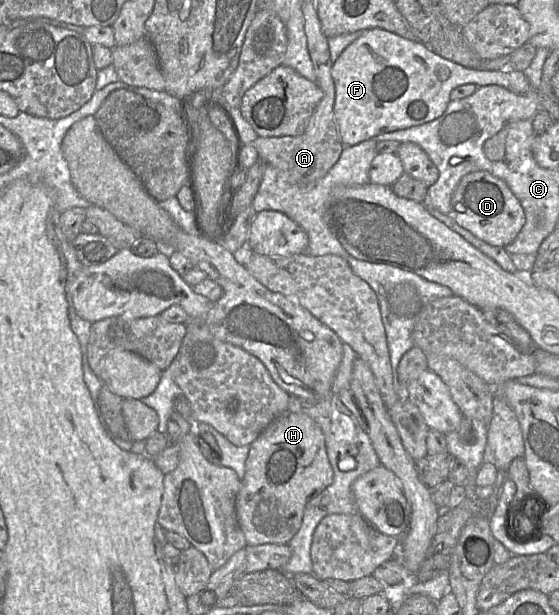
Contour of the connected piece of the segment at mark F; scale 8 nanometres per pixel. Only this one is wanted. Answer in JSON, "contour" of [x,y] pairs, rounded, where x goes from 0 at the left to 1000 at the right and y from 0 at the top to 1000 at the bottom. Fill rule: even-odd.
{"contour":[[[669,46],[630,68],[594,102],[599,140],[596,187],[615,237],[631,237],[685,216],[750,205],[787,190],[810,145],[832,138],[891,138],[923,153],[952,146],[932,115],[841,112],[800,98],[753,68]]]}

